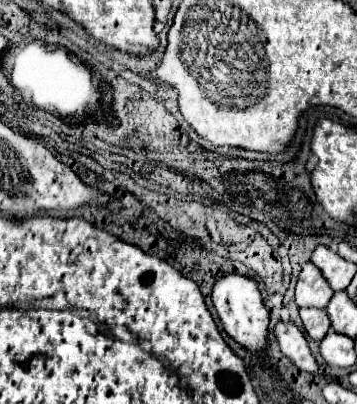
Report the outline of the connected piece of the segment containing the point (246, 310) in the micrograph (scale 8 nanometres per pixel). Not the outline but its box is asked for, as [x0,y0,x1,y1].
[212,273,268,353]

